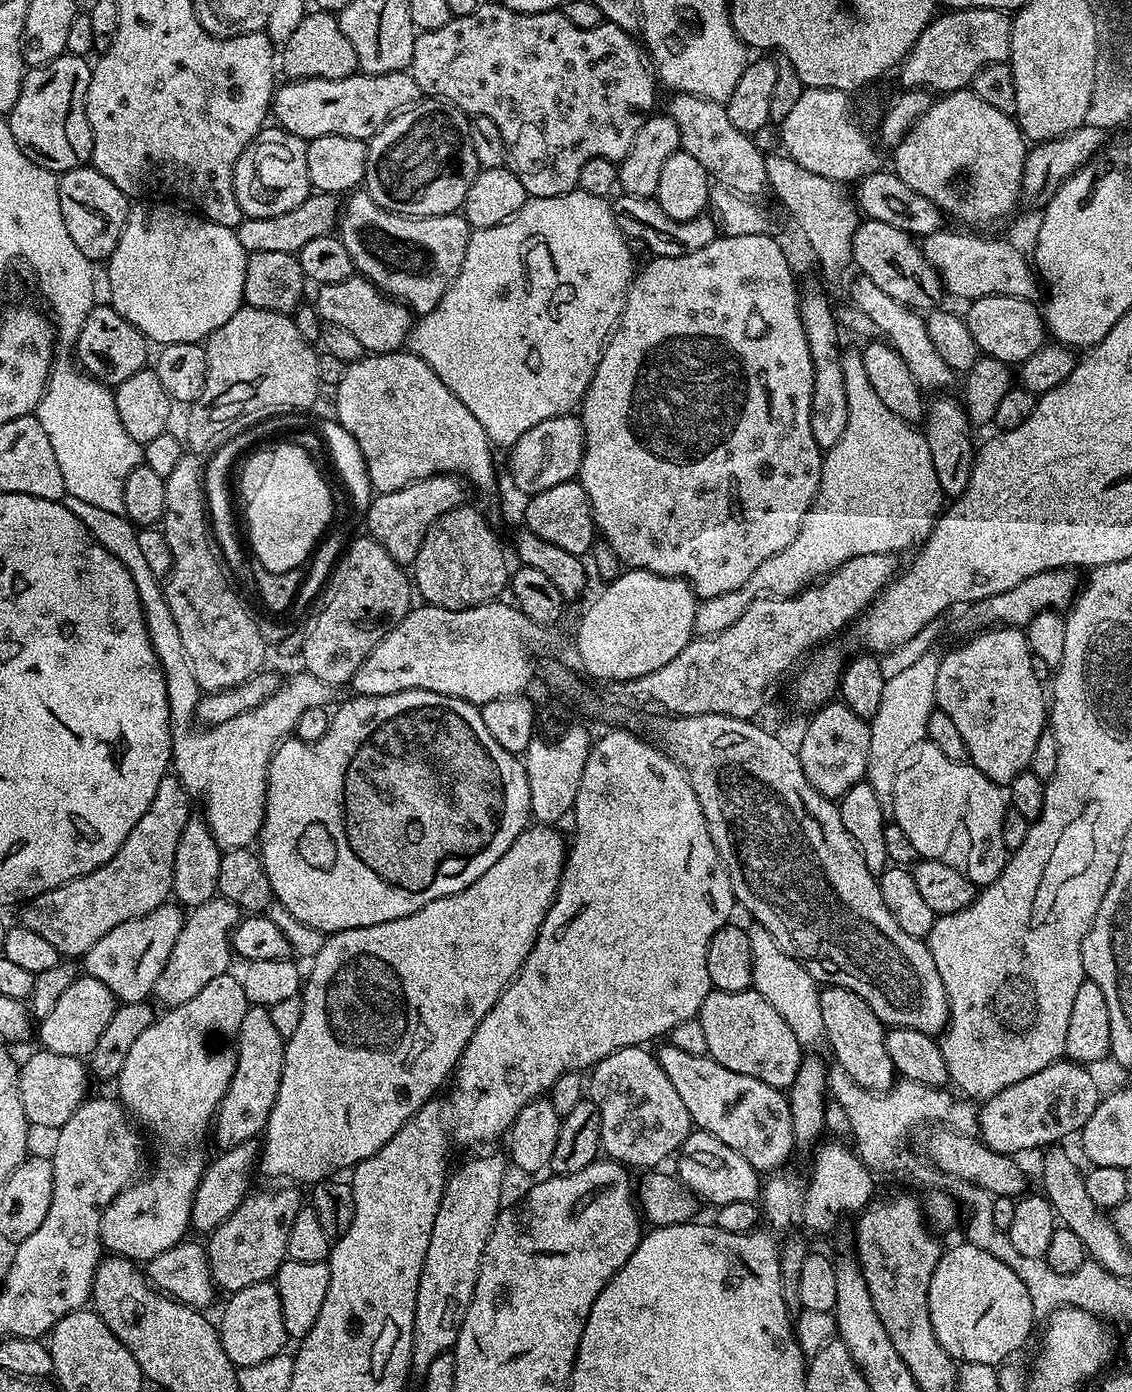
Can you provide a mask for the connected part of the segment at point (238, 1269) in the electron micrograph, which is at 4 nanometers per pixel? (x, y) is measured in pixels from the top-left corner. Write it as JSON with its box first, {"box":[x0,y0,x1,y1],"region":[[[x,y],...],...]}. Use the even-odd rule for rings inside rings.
{"box":[206,1186,302,1294],"region":[[[276,1186],[265,1192],[249,1191],[243,1202],[211,1232],[206,1240],[208,1264],[212,1268],[212,1283],[217,1289],[231,1294],[254,1286],[254,1282],[272,1280],[276,1271],[282,1267],[288,1254],[290,1226],[298,1218],[302,1206],[301,1189],[296,1186]]]}

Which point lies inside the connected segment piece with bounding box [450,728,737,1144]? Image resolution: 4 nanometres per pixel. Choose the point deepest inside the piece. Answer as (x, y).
(620, 959)

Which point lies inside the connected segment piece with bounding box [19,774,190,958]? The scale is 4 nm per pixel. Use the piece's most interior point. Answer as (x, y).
(72, 917)

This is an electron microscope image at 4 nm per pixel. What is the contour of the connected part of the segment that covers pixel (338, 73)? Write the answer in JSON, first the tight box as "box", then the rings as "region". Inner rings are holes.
{"box":[282,10,357,80],"region":[[[312,10],[304,15],[298,30],[282,45],[282,72],[292,80],[333,80],[357,75],[354,46],[350,46],[350,38],[342,34],[340,21],[333,13]]]}

